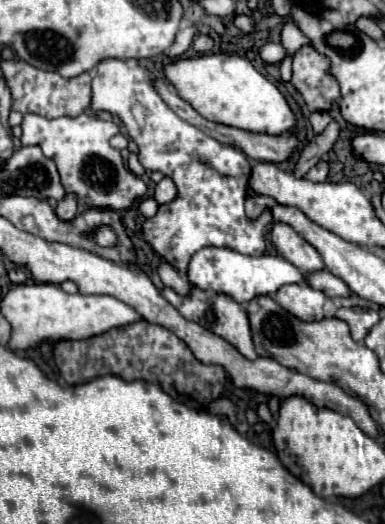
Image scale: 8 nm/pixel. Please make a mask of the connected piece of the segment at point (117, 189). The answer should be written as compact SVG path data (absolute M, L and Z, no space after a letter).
M26 113L22 121L22 145L38 145L42 153L56 161L62 185L68 193L76 193L78 201L88 207L108 207L114 211L128 209L132 201L142 199L148 191L146 183L132 171L126 171L120 151L110 147L110 137L118 133L114 121L90 119L86 113L80 117L46 119Z

